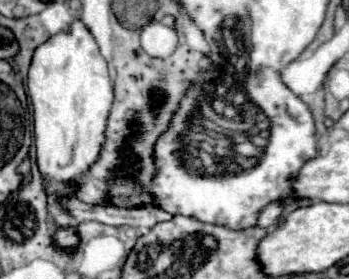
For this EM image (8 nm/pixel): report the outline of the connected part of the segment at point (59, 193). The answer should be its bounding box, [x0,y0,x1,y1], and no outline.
[27,20,113,214]

